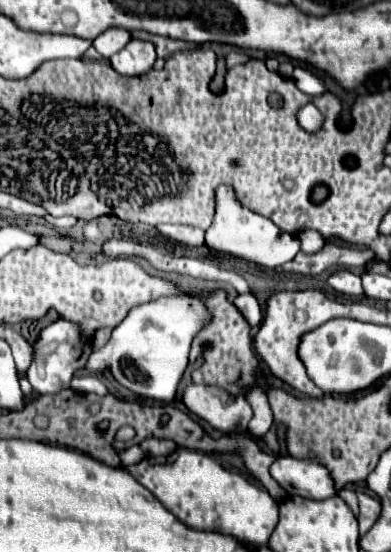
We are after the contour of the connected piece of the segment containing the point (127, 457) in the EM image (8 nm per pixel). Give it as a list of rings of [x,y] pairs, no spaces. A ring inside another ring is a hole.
[[[134,445],[129,449],[120,452],[119,456],[123,466],[138,463],[139,461],[141,461],[141,459],[143,459],[143,457],[145,457],[139,445]]]

